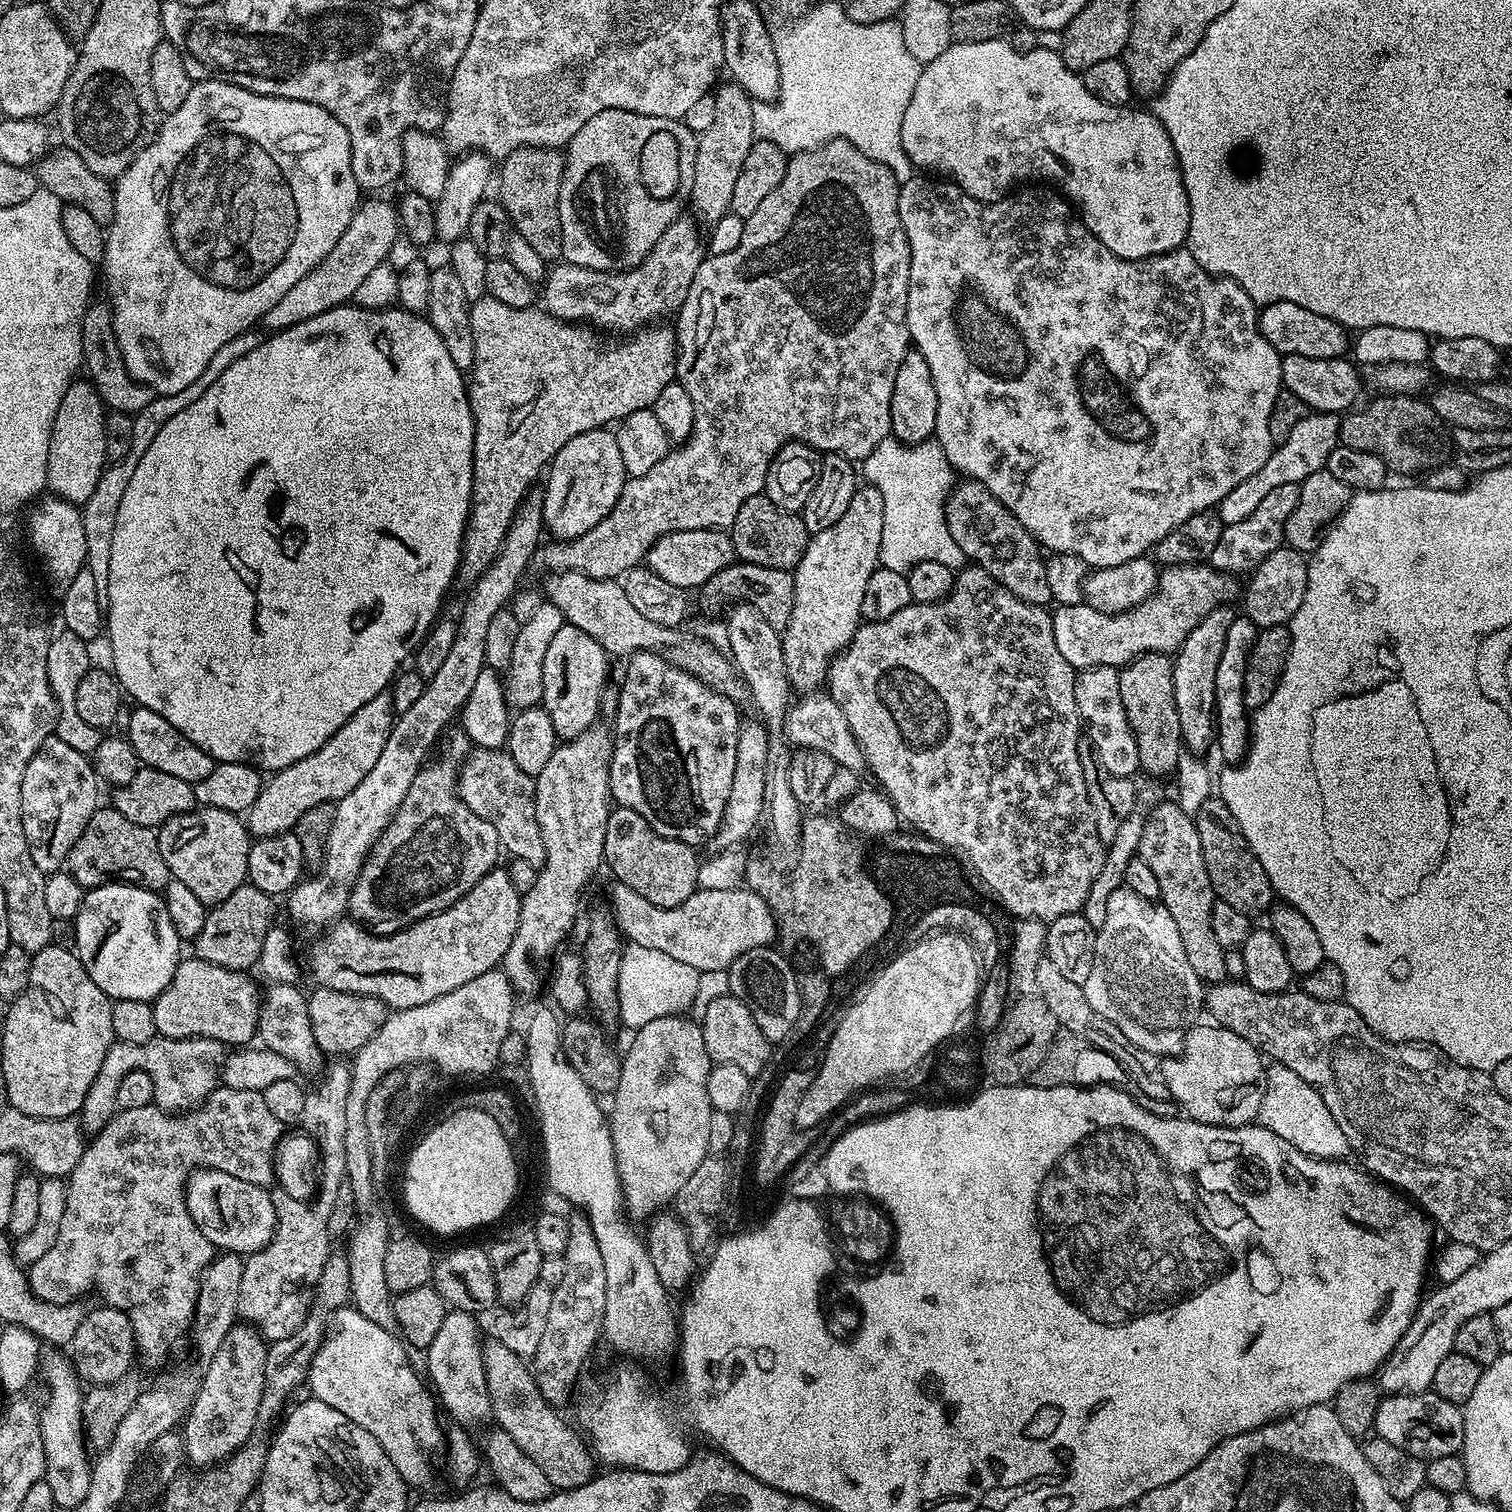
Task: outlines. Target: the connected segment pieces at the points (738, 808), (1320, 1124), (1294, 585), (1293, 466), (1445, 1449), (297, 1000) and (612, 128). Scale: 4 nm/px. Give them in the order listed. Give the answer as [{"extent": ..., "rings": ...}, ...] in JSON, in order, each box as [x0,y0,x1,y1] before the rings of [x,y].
[{"extent":[711,719,770,849],"rings":[[[745,719],[740,725],[738,734],[738,754],[734,758],[734,782],[730,786],[730,798],[726,798],[726,810],[720,823],[720,828],[712,835],[711,843],[717,849],[728,848],[731,844],[743,845],[744,839],[756,828],[756,823],[761,823],[762,813],[766,808],[766,797],[764,795],[764,785],[768,779],[770,759],[768,760],[768,735],[769,729],[765,727],[759,719]]]},{"extent":[1258,1062,1349,1161],"rings":[[[1275,1062],[1266,1068],[1266,1094],[1262,1098],[1262,1106],[1258,1123],[1266,1130],[1278,1134],[1278,1138],[1286,1138],[1290,1146],[1302,1150],[1307,1156],[1317,1156],[1319,1160],[1343,1161],[1349,1155],[1348,1139],[1342,1134],[1338,1122],[1334,1122],[1334,1114],[1326,1110],[1326,1102],[1294,1070]]]},{"extent":[1242,546,1308,629],"rings":[[[1287,546],[1274,550],[1263,562],[1253,568],[1242,588],[1243,615],[1255,622],[1257,629],[1287,625],[1294,618],[1308,589],[1308,560],[1305,553]]]},{"extent":[1218,412,1341,524],"rings":[[[1312,412],[1302,417],[1290,434],[1286,437],[1286,442],[1282,445],[1273,447],[1270,458],[1266,458],[1266,466],[1258,470],[1258,474],[1250,474],[1246,482],[1238,482],[1226,498],[1222,498],[1218,505],[1218,515],[1224,524],[1242,522],[1274,490],[1274,486],[1286,486],[1287,484],[1300,485],[1310,474],[1325,471],[1330,454],[1338,447],[1340,438],[1341,417],[1334,412]]]},{"extent":[1375,1392,1464,1462],"rings":[[[1435,1392],[1388,1394],[1376,1408],[1375,1435],[1394,1442],[1402,1450],[1427,1462],[1443,1456],[1455,1456],[1464,1447],[1464,1413],[1461,1405],[1446,1402]]]},{"extent":[258,983,326,1073],"rings":[[[269,983],[267,987],[268,989],[265,987],[262,992],[258,1018],[258,1036],[263,1047],[270,1049],[274,1054],[282,1054],[282,1058],[290,1058],[297,1073],[323,1073],[326,1067],[326,1054],[314,1038],[305,993],[300,993],[296,984]]]},{"extent":[558,110,697,272],"rings":[[[602,110],[602,114],[594,114],[578,134],[566,146],[564,152],[564,172],[562,186],[558,198],[558,214],[562,218],[562,250],[561,257],[567,263],[577,264],[590,270],[599,272],[622,272],[629,268],[637,268],[648,257],[650,250],[666,234],[666,230],[675,220],[681,219],[680,203],[684,204],[689,199],[691,188],[694,186],[695,152],[697,133],[688,127],[684,120],[671,120],[670,118],[654,118],[646,114],[634,114],[630,110]]]}]

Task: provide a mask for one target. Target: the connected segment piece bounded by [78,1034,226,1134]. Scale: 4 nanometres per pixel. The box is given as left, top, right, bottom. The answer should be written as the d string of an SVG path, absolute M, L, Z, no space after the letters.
M159 1034L142 1045L130 1045L113 1042L102 1067L94 1078L94 1084L84 1099L78 1119L85 1133L101 1132L106 1122L117 1112L117 1094L122 1078L134 1070L142 1070L150 1074L150 1082L154 1082L154 1101L165 1110L191 1110L197 1104L203 1104L211 1092L218 1086L220 1070L226 1055L225 1045L217 1040L191 1036L190 1038L166 1038Z

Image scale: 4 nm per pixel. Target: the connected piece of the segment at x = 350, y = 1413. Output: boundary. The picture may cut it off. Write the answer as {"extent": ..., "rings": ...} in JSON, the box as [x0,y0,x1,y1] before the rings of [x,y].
{"extent":[306,1306,442,1489],"rings":[[[354,1306],[339,1308],[330,1320],[330,1327],[312,1359],[306,1388],[315,1399],[334,1406],[338,1414],[346,1414],[362,1430],[374,1434],[409,1489],[426,1487],[432,1480],[428,1452],[439,1453],[442,1448],[442,1428],[440,1432],[440,1420],[436,1417],[438,1404],[429,1385],[412,1367],[396,1332],[382,1330],[378,1322],[370,1322]]]}

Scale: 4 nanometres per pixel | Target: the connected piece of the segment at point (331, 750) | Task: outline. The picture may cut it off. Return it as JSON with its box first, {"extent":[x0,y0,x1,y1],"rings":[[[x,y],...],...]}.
{"extent":[246,691,394,837],"rings":[[[384,691],[358,714],[351,716],[314,754],[294,762],[288,768],[273,771],[264,781],[258,798],[254,798],[254,806],[246,813],[246,825],[253,837],[277,836],[295,829],[298,818],[319,804],[331,804],[346,798],[370,769],[378,762],[382,749],[386,747],[386,738],[390,738],[390,730],[394,723],[391,691]]]}

